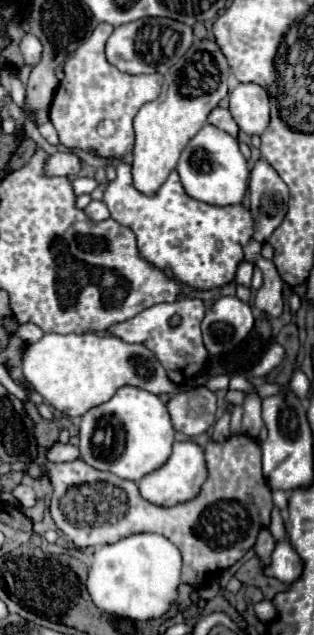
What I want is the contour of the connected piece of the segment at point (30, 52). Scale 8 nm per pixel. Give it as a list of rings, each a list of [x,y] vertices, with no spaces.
[[[26,34],[22,40],[20,40],[20,52],[24,56],[24,62],[28,66],[34,66],[40,62],[40,54],[42,54],[42,44],[40,40],[36,40],[36,36],[32,34]]]

